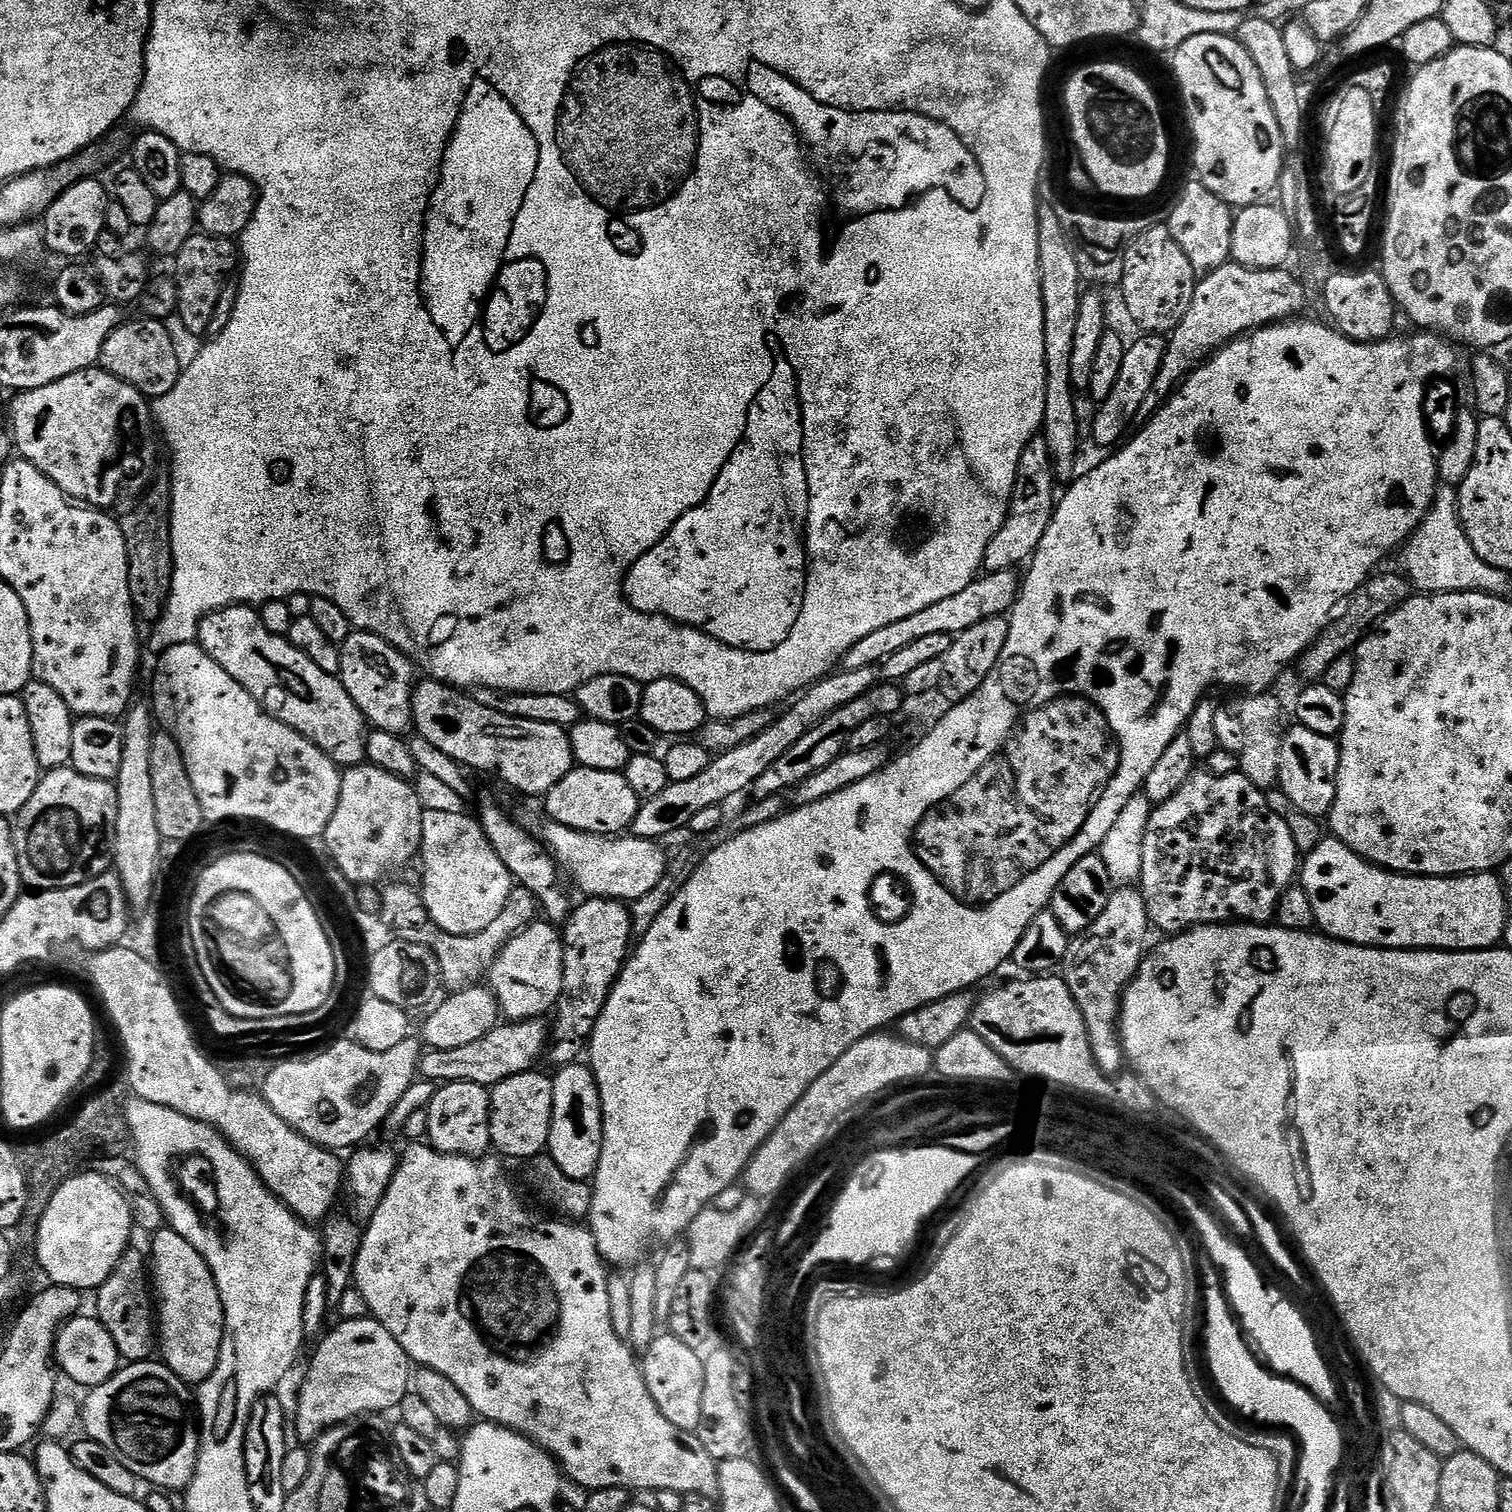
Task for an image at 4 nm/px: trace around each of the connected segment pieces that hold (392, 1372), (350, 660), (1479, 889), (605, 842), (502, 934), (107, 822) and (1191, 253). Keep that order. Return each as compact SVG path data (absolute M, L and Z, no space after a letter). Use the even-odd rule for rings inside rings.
M371 1318L340 1320L337 1325L332 1333L328 1332L316 1344L321 1343L312 1356L312 1369L305 1374L304 1385L300 1388L300 1397L296 1400L294 1432L295 1435L297 1432L302 1439L308 1440L304 1442L315 1441L316 1437L321 1436L326 1429L333 1428L336 1424L347 1424L348 1421L363 1417L365 1414L388 1414L391 1408L392 1411L399 1409L404 1397L410 1392L414 1365L408 1359L406 1350L398 1346L394 1334L386 1330L386 1326L382 1326Z
M354 630L346 638L346 642L340 645L340 681L344 683L344 689L354 698L358 710L362 713L365 721L373 729L381 728L395 736L404 736L413 727L412 722L412 668L414 664L409 657L398 651L390 642L386 642L381 636L372 632Z
M1335 838L1321 839L1319 846L1303 857L1298 880L1306 890L1306 898L1310 898L1310 906L1314 906L1316 928L1333 940L1360 944L1363 948L1482 952L1503 941L1509 923L1508 904L1504 901L1506 889L1495 871L1474 872L1470 876L1410 876L1389 872L1363 860Z
M546 820L538 836L552 854L557 867L574 880L584 892L583 895L593 899L619 900L623 904L631 904L647 891L654 890L668 868L667 854L664 854L659 843L652 840L633 836L592 835L553 820Z
M519 886L513 887L506 906L500 915L496 917L490 925L476 935L452 935L441 933L441 940L446 942L447 950L440 948L434 950L435 957L438 958L440 968L441 983L449 992L460 992L462 989L475 987L486 977L498 954L522 929L535 921L538 914L538 905L532 892Z
M71 766L67 768L54 768L45 771L43 775L41 775L38 786L34 790L34 794L30 794L30 802L26 802L26 806L22 806L22 810L17 812L14 817L12 837L14 838L14 850L16 851L16 857L18 858L18 870L20 871L21 881L23 881L29 889L49 892L50 890L58 890L59 888L73 888L74 886L82 886L82 882L98 878L101 874L103 874L103 872L109 871L109 869L113 867L114 857L116 854L117 826L118 794L116 793L116 786L113 781L90 778L86 774L77 772L76 769Z
M1193 182L1184 188L1180 201L1171 205L1167 222L1174 242L1182 246L1182 254L1190 258L1190 266L1198 274L1207 274L1218 270L1232 260L1232 221L1233 209L1222 198L1218 198L1206 185Z

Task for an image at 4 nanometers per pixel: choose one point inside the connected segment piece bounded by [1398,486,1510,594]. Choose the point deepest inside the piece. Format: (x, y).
(1437, 557)

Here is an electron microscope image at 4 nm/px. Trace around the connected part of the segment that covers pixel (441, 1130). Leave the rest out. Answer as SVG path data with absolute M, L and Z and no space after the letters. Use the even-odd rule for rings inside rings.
M450 1082L437 1087L434 1098L426 1109L428 1114L427 1143L436 1151L451 1156L475 1156L483 1158L492 1148L490 1114L492 1094L481 1084L474 1082Z

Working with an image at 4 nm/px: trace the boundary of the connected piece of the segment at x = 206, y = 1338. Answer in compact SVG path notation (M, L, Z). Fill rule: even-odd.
M167 1226L151 1237L150 1276L158 1301L158 1352L163 1363L189 1386L199 1386L214 1374L224 1345L224 1307L210 1266Z

